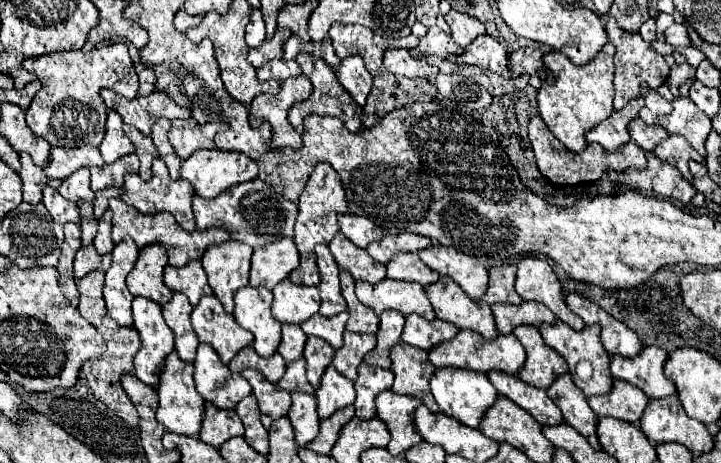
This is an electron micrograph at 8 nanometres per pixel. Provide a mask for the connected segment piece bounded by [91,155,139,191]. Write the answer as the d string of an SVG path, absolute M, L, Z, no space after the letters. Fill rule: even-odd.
M127 155L115 163L103 165L101 169L91 169L91 189L101 191L105 187L123 187L123 175L137 169L137 157Z

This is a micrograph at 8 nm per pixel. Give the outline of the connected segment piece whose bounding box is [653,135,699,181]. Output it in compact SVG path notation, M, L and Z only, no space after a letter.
M669 135L665 141L661 141L655 151L653 151L661 161L669 161L669 165L677 167L681 171L681 175L691 181L691 173L689 173L689 161L691 159L699 159L695 149L687 143L685 137L681 135Z

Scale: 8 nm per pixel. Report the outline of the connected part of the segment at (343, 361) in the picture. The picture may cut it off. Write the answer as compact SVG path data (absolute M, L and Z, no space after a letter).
M343 333L343 347L335 351L333 367L345 375L347 379L357 379L357 367L363 361L363 357L375 347L375 335L357 335L357 333Z

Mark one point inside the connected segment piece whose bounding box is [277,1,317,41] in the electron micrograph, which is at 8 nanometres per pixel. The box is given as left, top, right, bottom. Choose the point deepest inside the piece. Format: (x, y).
(297, 16)

